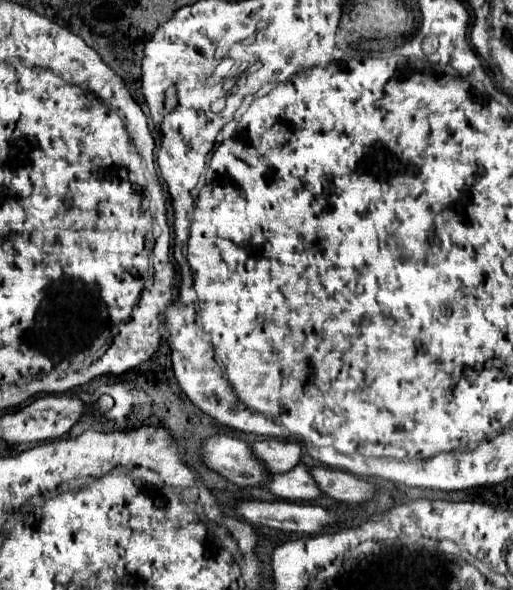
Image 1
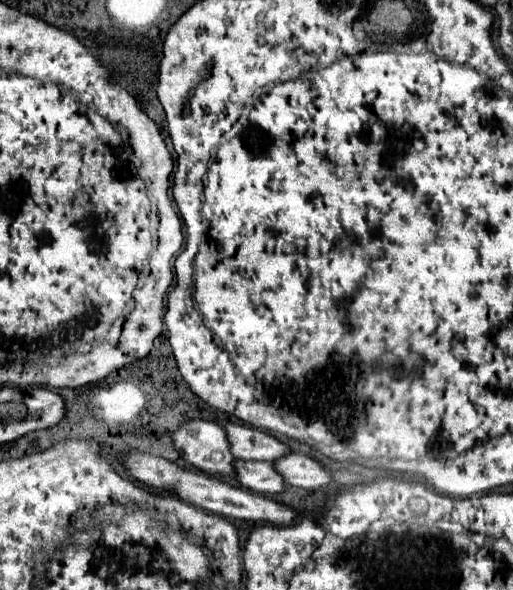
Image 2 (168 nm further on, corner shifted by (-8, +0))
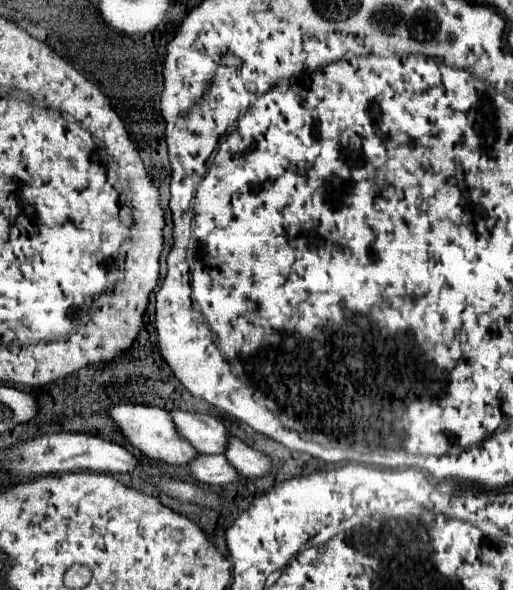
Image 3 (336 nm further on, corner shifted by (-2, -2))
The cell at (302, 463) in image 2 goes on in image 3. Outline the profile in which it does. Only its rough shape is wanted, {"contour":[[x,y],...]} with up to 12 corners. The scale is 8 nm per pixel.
{"contour":[[227,436],[225,458],[245,478],[263,476],[271,460],[237,436]]}

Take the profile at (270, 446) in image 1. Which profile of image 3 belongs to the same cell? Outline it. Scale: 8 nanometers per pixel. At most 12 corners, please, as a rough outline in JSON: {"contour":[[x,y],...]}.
{"contour":[[171,410],[177,434],[199,454],[223,454],[225,426]]}

